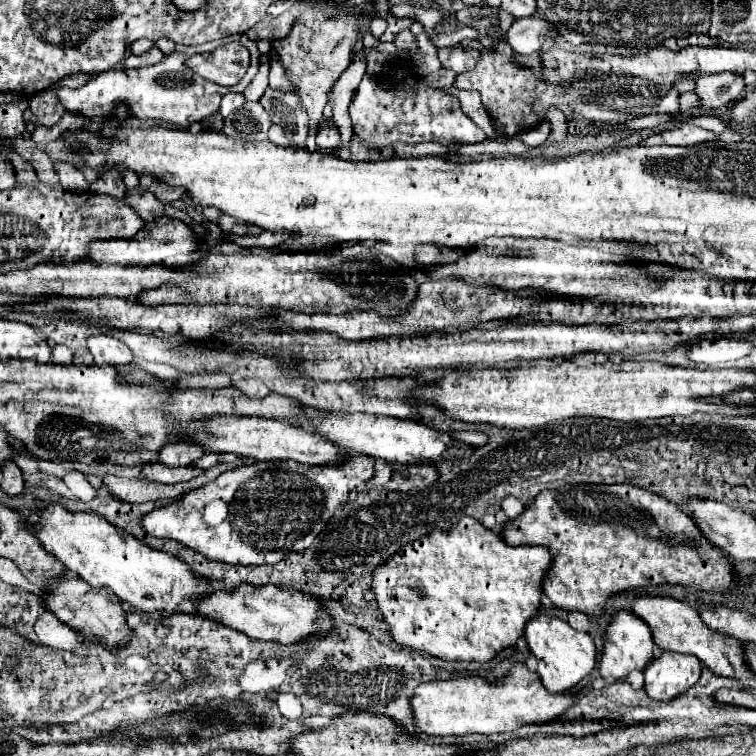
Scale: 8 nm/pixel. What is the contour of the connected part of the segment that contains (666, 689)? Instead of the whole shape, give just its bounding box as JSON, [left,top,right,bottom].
[645,653,701,701]

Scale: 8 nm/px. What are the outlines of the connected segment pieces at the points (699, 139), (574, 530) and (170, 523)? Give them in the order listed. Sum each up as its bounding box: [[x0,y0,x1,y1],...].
[[645,123,717,145],[503,485,735,615],[141,455,375,565]]

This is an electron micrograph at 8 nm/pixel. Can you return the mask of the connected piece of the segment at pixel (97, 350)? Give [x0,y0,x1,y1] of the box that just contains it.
[87,335,133,365]

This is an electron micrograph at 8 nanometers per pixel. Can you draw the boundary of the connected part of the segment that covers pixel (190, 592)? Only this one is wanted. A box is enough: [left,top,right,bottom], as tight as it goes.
[31,503,213,613]

